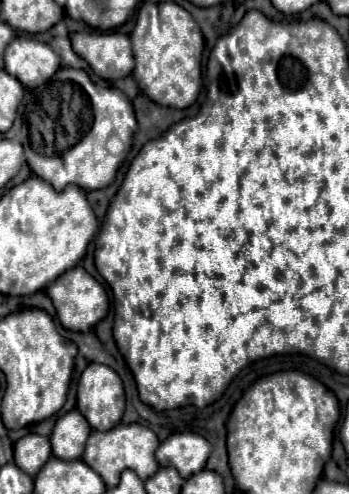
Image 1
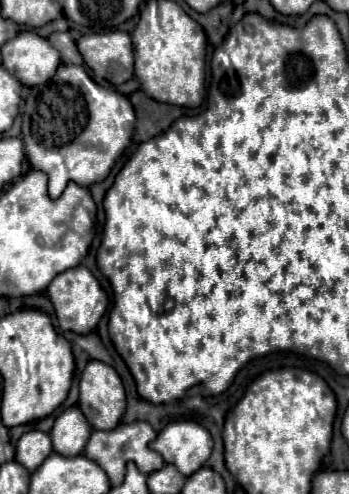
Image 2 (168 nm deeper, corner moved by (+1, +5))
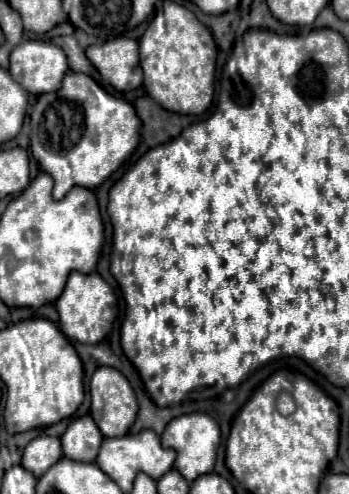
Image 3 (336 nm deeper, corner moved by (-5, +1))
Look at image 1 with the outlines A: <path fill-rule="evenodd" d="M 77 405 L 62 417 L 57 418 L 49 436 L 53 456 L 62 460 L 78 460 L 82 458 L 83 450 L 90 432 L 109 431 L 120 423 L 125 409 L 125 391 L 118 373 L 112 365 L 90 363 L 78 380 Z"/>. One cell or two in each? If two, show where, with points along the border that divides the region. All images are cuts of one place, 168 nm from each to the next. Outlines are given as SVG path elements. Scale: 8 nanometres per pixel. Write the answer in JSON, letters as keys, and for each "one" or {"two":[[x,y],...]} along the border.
{"A":{"two":[[77,407],[85,421],[93,429]]}}

